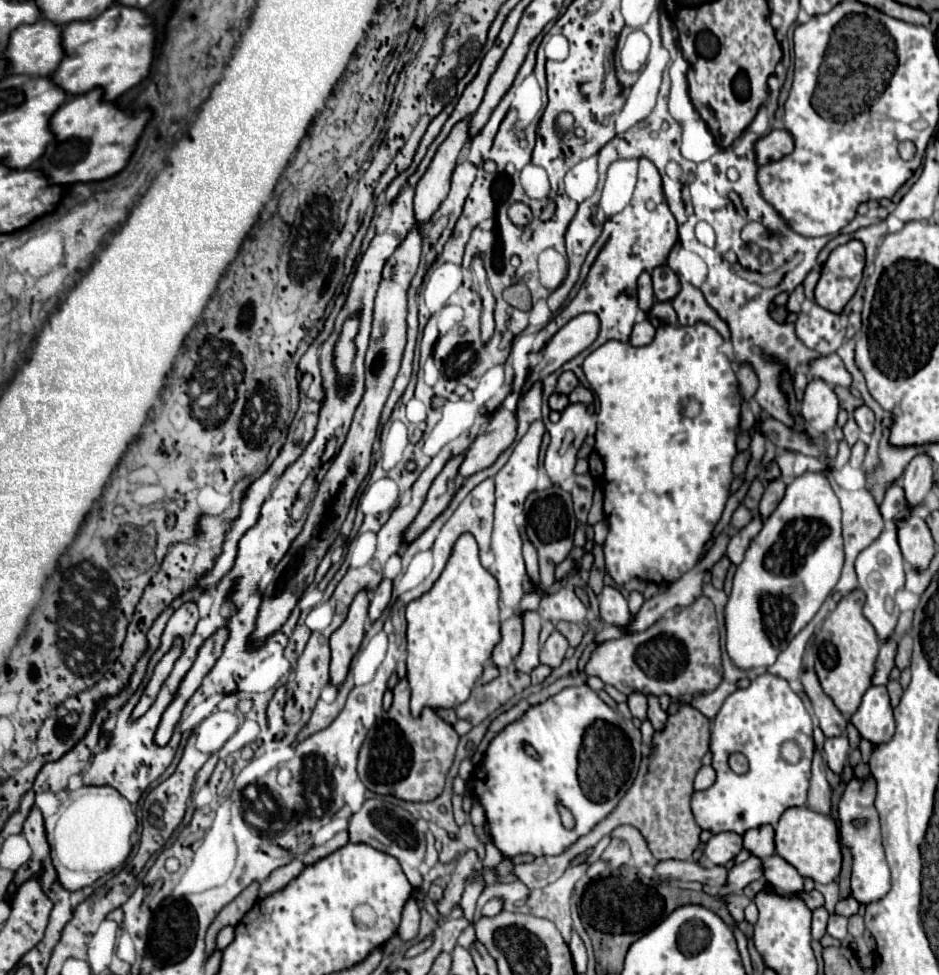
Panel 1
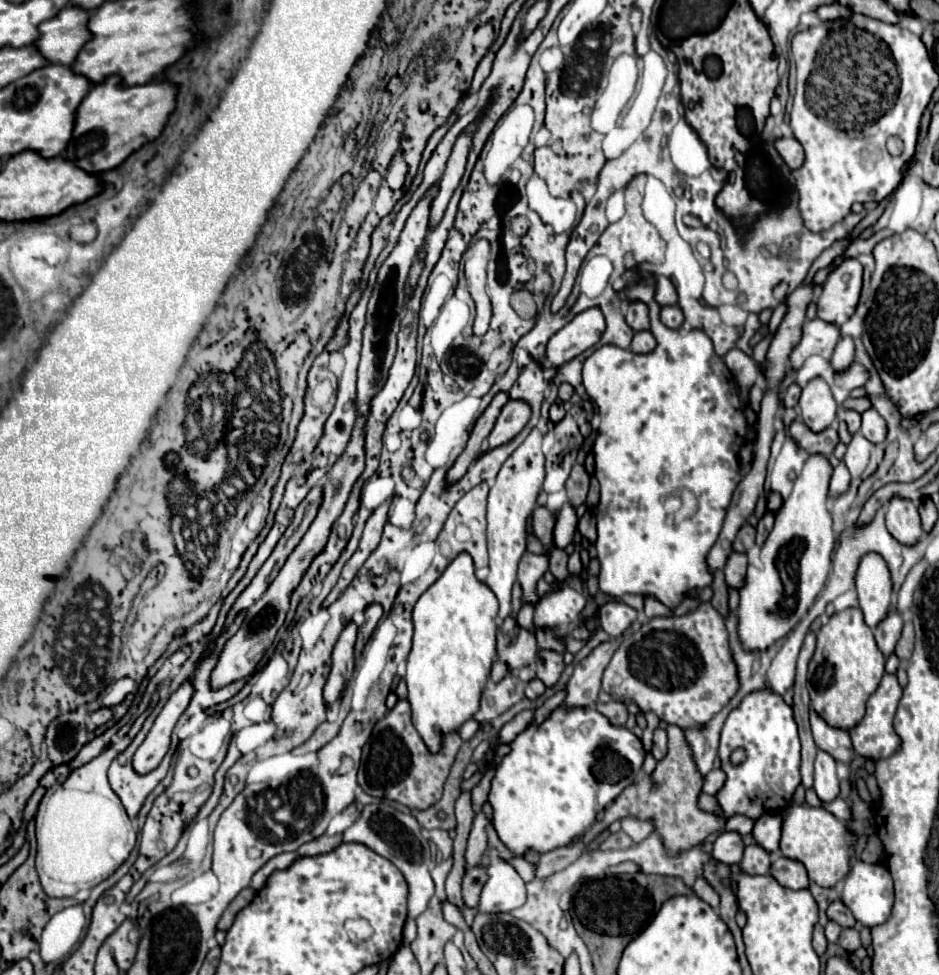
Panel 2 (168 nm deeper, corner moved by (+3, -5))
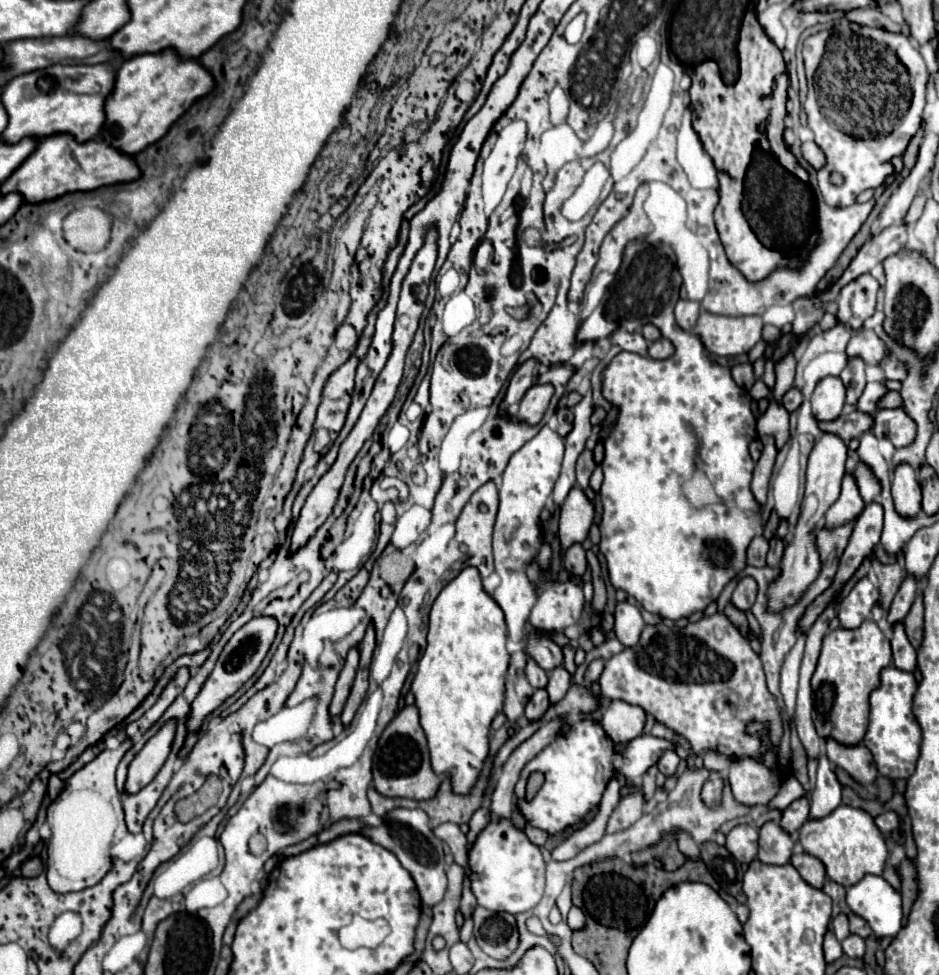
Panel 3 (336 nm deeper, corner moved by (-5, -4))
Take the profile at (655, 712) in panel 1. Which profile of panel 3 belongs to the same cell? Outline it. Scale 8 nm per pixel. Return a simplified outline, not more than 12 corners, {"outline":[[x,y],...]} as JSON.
{"outline":[[672,750],[664,752],[658,770],[666,778],[674,776],[678,762],[678,754]]}

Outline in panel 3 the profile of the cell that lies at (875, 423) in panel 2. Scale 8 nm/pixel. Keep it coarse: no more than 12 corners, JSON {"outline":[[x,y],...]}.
{"outline":[[902,408],[878,410],[872,432],[904,448],[916,424]]}

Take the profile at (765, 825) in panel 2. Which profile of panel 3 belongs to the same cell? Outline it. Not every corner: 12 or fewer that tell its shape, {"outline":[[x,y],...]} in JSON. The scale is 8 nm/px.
{"outline":[[802,796],[782,814],[782,828],[790,834],[808,820],[810,804]]}

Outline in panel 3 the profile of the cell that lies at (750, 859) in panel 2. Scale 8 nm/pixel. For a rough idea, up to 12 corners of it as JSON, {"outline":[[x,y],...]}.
{"outline":[[776,822],[760,828],[758,860],[790,862],[794,840]]}

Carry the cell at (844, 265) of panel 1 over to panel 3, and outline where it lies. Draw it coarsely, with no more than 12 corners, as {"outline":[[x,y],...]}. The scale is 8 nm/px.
{"outline":[[862,274],[842,288],[838,320],[860,330],[876,310],[878,280]]}

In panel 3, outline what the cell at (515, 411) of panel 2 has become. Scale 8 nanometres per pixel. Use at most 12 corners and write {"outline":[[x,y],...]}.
{"outline":[[534,384],[520,402],[520,420],[538,424],[554,394]]}

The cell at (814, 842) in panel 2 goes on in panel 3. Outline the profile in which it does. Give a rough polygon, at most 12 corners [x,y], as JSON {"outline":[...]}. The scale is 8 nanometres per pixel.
{"outline":[[862,808],[800,828],[800,844],[844,888],[880,876],[886,840]]}

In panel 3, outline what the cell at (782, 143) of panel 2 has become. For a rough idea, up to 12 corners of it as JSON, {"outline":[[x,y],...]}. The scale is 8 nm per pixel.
{"outline":[[816,142],[802,144],[804,156],[816,170],[824,168],[826,156]]}

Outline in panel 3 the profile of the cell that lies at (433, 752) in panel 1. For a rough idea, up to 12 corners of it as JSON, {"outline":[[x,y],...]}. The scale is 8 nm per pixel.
{"outline":[[416,706],[386,726],[374,754],[374,788],[430,800],[430,766]]}

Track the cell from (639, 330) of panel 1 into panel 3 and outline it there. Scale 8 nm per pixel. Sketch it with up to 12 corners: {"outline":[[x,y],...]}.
{"outline":[[666,338],[650,344],[648,354],[664,360],[674,354],[674,344]]}

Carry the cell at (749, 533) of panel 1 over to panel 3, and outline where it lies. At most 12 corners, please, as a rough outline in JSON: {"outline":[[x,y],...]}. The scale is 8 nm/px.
{"outline":[[742,578],[732,594],[732,606],[748,612],[758,592],[752,578]]}

